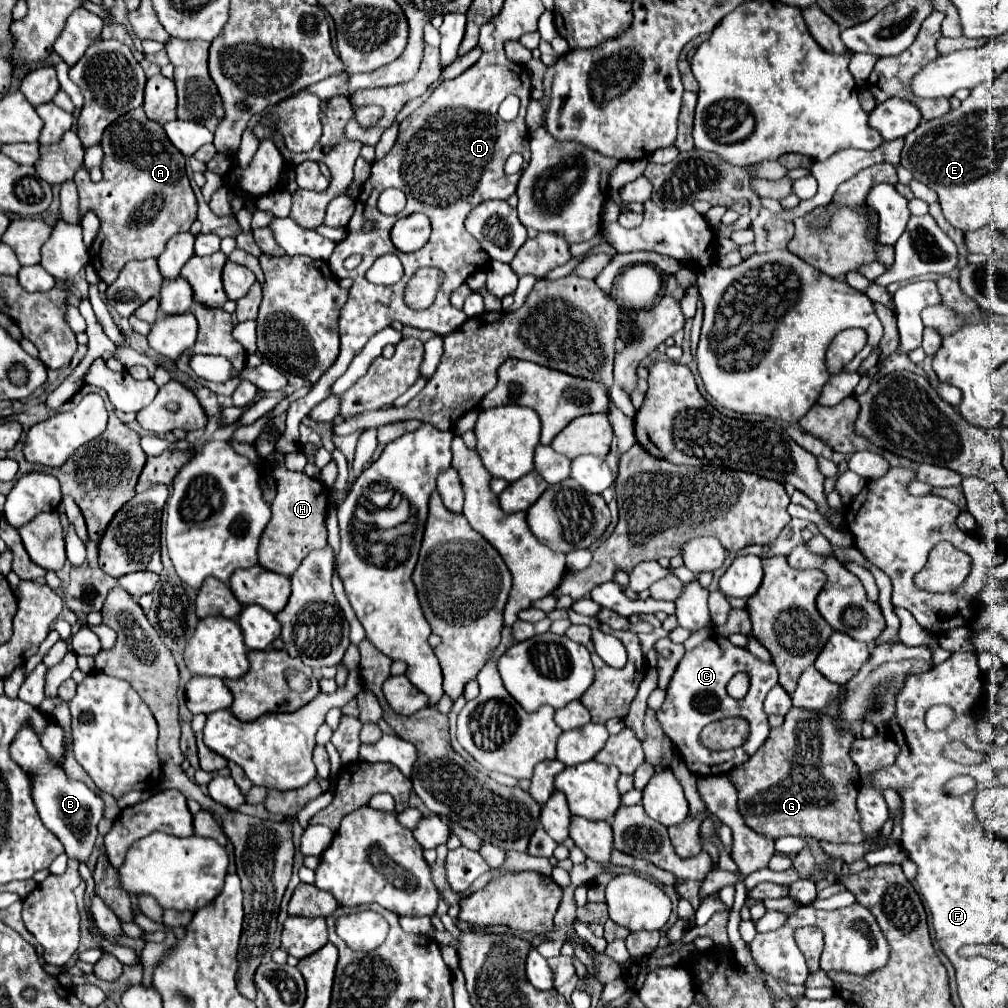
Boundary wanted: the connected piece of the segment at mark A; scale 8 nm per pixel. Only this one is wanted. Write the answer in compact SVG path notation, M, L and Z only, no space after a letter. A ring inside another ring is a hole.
M143 107L133 109L125 115L121 115L109 129L105 129L103 139L103 179L99 183L93 183L89 175L81 169L81 177L75 175L75 185L79 191L79 213L81 217L87 211L93 211L99 221L101 229L93 245L89 247L89 263L97 271L97 275L111 285L119 271L125 267L125 263L135 261L135 259L149 259L149 257L159 257L167 245L167 241L175 233L185 233L189 231L191 223L197 217L197 199L193 195L193 189L189 185L189 177L185 173L185 157L179 153L171 141L165 137L165 131L159 123L151 121Z

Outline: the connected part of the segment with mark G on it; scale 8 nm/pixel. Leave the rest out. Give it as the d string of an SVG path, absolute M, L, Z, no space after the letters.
M793 707L785 715L785 723L771 729L769 739L747 761L729 771L739 795L739 813L743 813L745 825L767 839L779 839L785 835L811 835L819 841L831 843L861 843L861 827L857 817L857 765L849 751L855 741L855 733L841 729L837 719L823 711L807 711Z

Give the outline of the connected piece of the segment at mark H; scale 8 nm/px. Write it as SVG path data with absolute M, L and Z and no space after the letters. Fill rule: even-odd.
M271 453L265 461L269 473L277 481L277 497L271 505L271 521L267 523L259 541L259 565L273 573L291 577L311 551L327 547L325 517L329 507L329 491L321 481L307 477L303 471L287 469L281 453Z

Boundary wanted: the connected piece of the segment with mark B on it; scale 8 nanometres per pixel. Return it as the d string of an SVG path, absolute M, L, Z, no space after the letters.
M25 721L21 725L19 733L9 745L9 755L21 769L35 775L35 805L41 815L41 821L45 821L49 831L53 831L59 837L69 857L75 857L85 863L95 845L97 823L103 817L103 801L85 783L69 781L65 769L59 769L49 761L31 721Z

